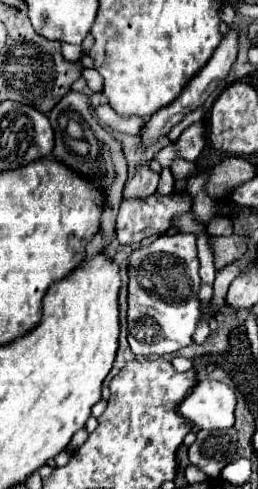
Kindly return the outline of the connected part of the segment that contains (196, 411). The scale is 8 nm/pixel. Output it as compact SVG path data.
M215 380L199 382L181 402L179 412L199 430L229 430L235 422L235 392Z

